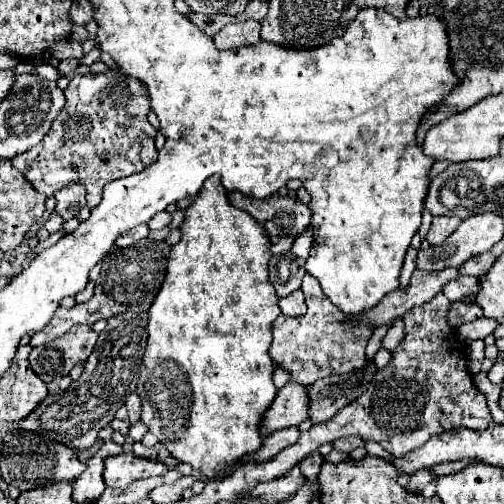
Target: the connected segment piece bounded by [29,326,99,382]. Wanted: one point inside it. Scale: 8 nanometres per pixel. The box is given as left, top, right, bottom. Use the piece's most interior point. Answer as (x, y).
(56, 358)

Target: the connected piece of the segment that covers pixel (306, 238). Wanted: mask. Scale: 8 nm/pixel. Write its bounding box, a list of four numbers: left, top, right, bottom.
[293,228,313,258]

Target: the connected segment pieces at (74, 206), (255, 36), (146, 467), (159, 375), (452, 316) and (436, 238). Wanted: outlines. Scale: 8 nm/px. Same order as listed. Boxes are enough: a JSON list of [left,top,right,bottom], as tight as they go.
[[55,182,85,220],[213,20,261,50],[103,452,167,488],[137,174,281,480],[449,302,483,326],[427,216,459,244]]

